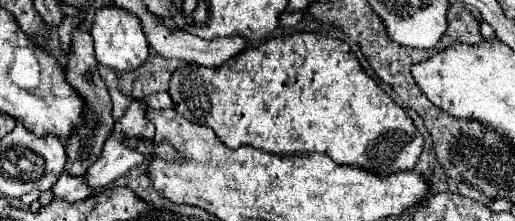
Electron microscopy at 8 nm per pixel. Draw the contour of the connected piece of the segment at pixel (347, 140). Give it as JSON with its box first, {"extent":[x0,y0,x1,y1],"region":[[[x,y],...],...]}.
{"extent":[170,33,424,175],"region":[[[294,33],[266,39],[262,45],[248,47],[216,69],[186,63],[174,71],[170,95],[178,113],[192,123],[212,127],[218,139],[230,149],[250,145],[278,155],[324,153],[340,165],[358,165],[380,175],[412,171],[424,149],[424,137],[414,127],[408,113],[366,75],[350,45],[318,33]]]}

